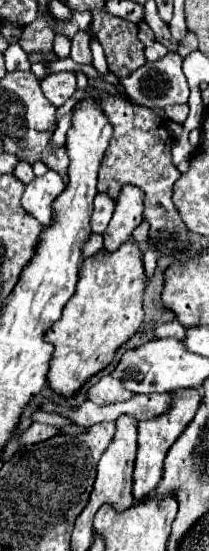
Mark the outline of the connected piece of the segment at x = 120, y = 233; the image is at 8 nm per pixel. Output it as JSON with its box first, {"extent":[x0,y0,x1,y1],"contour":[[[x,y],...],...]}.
{"extent":[102,187,144,251],"contour":[[[122,187],[110,225],[102,233],[106,251],[116,251],[124,241],[130,239],[132,231],[142,223],[142,199],[144,193],[138,187]]]}

